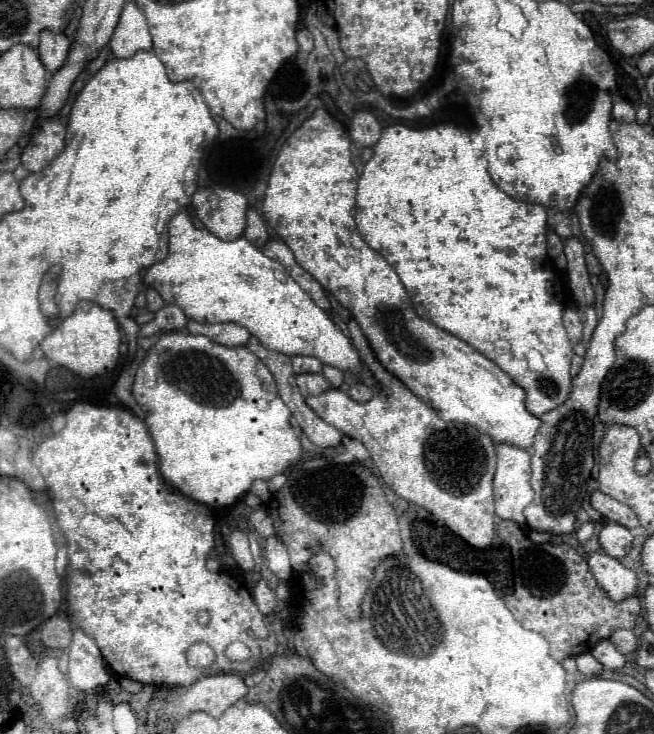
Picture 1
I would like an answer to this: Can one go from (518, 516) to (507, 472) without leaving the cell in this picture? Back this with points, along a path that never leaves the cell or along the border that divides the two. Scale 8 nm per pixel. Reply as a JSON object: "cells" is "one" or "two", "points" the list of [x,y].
{"cells":"one","points":[[521,500]]}

